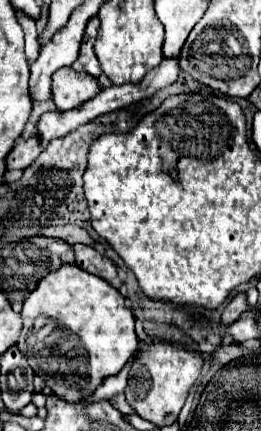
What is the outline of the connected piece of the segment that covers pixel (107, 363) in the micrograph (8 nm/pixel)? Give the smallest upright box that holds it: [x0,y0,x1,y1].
[21,264,137,394]

